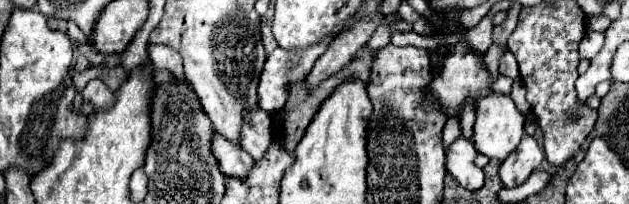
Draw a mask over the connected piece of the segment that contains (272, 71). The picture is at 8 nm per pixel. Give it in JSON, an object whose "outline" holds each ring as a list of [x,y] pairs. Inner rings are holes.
{"outline":[[[323,39],[321,47],[311,47],[307,51],[283,51],[277,47],[267,57],[261,73],[257,89],[259,107],[267,113],[281,111],[289,99],[289,89],[307,77],[315,57],[323,53],[323,47],[327,47],[327,39]]]}

